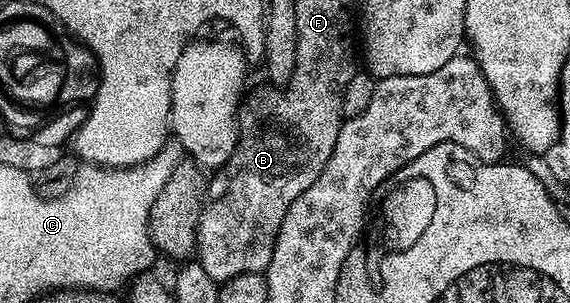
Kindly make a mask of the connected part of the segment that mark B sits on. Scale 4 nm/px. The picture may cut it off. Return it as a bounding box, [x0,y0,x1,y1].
[197,46,356,284]

